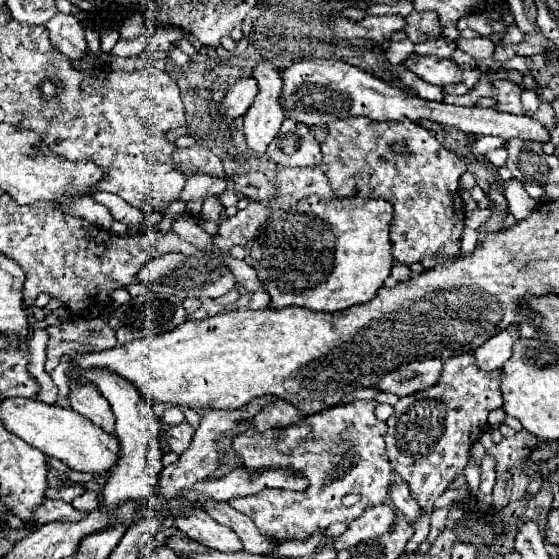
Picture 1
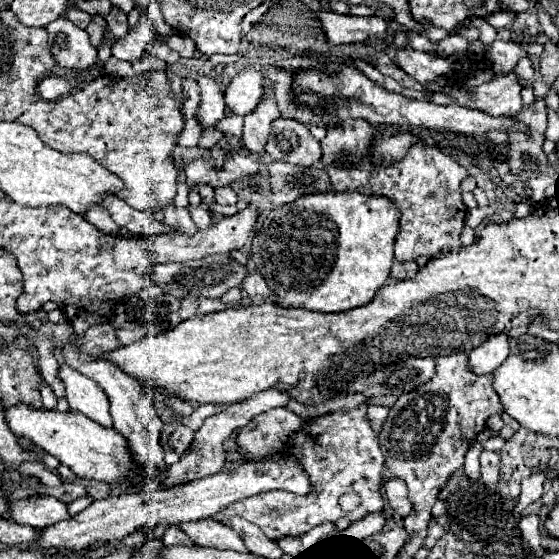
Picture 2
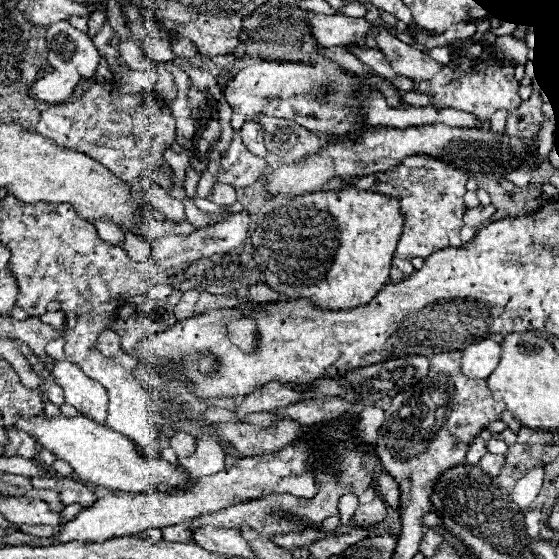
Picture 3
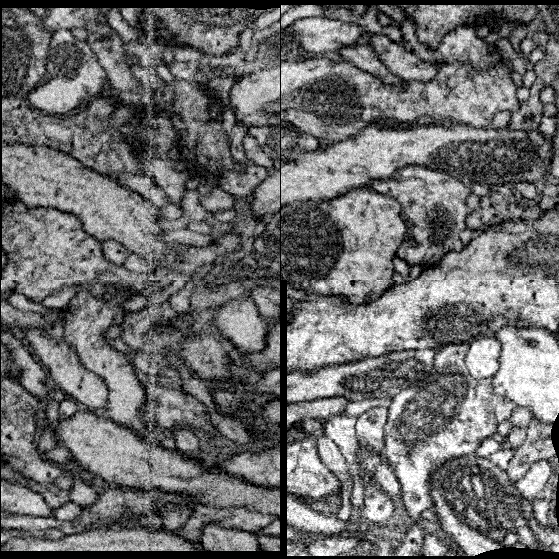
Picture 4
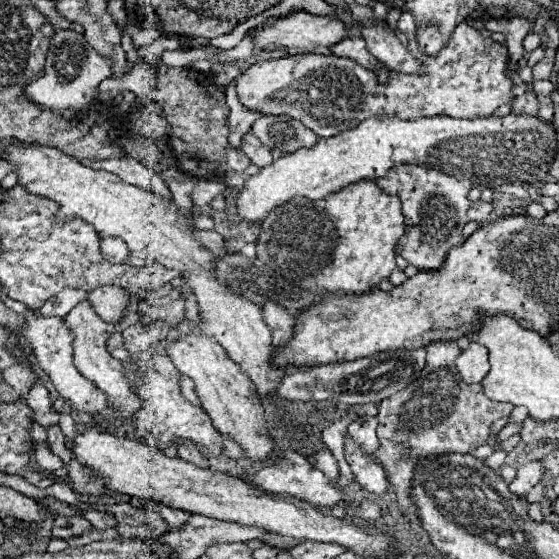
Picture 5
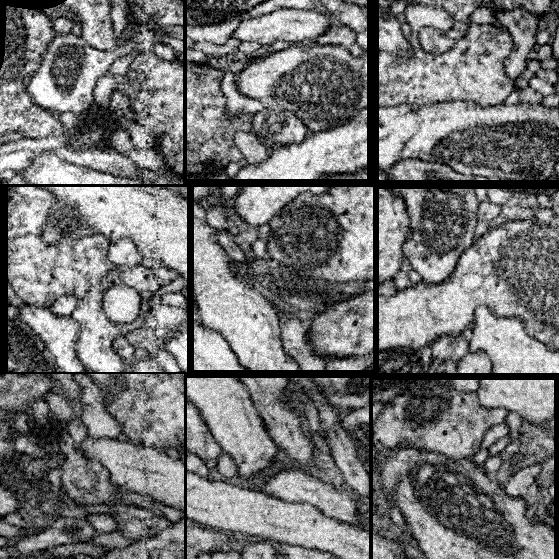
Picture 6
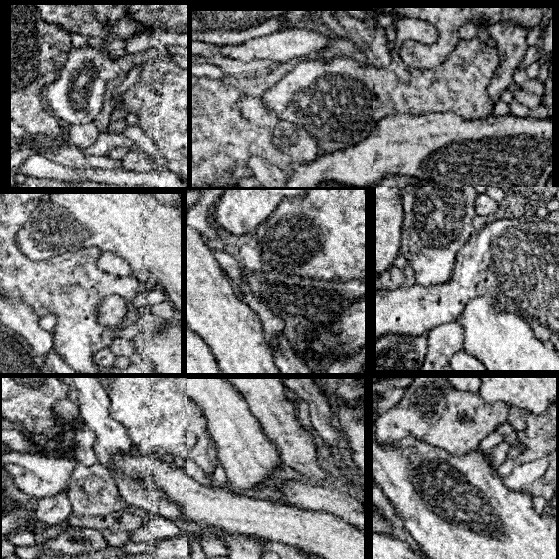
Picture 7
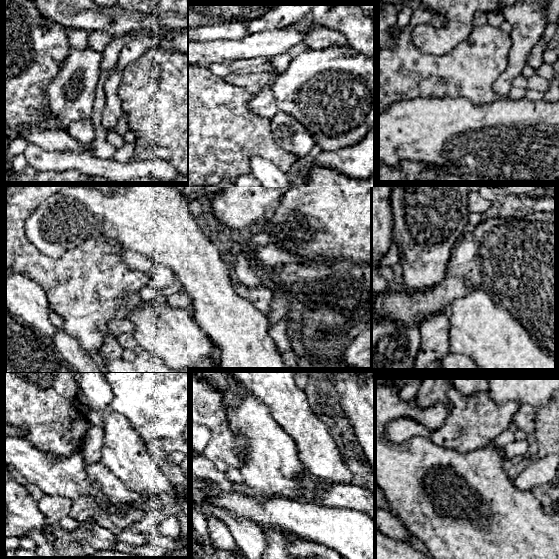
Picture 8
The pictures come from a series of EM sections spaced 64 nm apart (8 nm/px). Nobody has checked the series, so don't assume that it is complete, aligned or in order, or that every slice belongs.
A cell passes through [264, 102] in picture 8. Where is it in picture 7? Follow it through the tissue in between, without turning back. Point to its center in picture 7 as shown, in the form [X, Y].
[251, 109]

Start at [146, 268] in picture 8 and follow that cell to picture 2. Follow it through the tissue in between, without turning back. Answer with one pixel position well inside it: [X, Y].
[98, 215]

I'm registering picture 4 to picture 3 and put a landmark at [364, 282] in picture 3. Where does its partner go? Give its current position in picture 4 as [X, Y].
[371, 280]

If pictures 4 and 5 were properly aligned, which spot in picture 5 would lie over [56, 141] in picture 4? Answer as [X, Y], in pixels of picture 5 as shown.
[55, 133]

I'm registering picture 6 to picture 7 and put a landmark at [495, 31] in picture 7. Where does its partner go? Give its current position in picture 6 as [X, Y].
[508, 17]

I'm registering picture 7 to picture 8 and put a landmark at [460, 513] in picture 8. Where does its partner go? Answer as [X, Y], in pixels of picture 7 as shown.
[453, 510]

